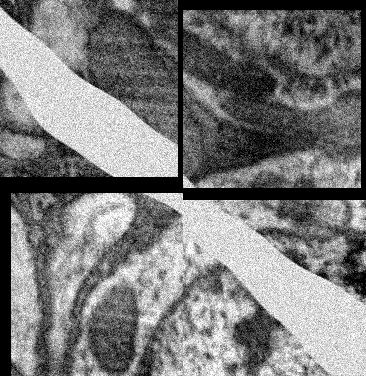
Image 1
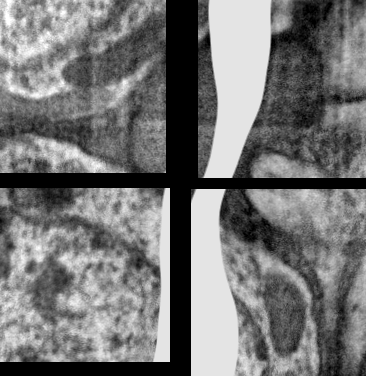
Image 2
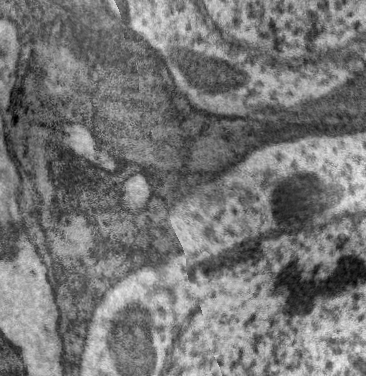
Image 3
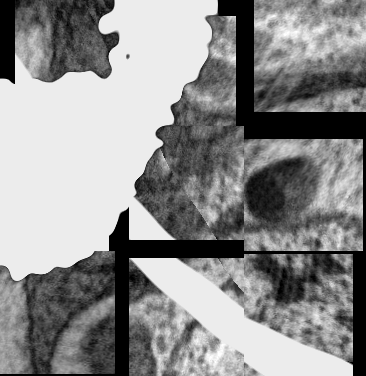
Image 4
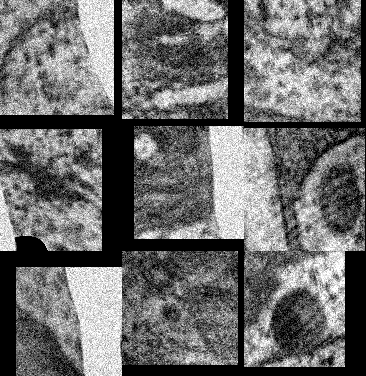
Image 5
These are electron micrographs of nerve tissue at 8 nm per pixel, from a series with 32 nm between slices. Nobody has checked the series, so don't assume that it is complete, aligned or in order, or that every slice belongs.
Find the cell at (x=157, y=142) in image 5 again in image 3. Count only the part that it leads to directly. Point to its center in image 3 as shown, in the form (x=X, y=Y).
(x=135, y=190)

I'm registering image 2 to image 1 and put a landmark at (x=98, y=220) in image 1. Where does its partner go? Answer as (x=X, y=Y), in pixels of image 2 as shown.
(x=294, y=208)

